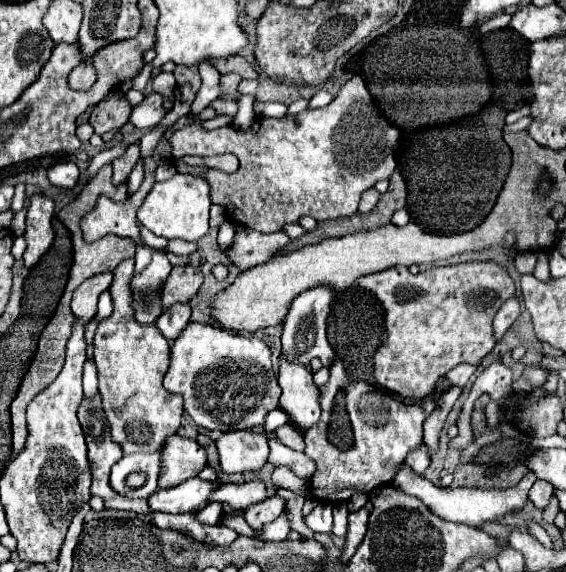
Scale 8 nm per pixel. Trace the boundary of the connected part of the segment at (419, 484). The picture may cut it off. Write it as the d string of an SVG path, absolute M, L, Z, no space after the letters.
M402 465L394 477L394 483L398 483L404 493L426 501L426 505L430 505L430 511L436 513L438 517L452 521L452 523L464 523L464 525L474 525L474 527L482 527L486 521L494 521L510 511L520 511L524 501L528 499L528 491L534 485L534 481L536 481L536 475L528 473L518 483L518 487L512 487L512 489L450 489L450 487L440 489L440 487L434 487L422 475L412 473L410 467L406 465Z

